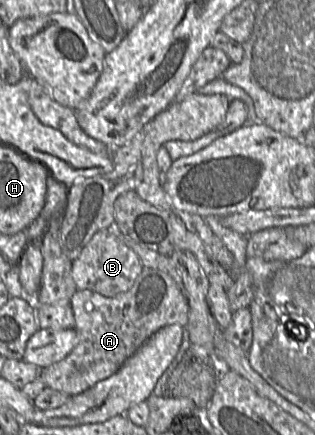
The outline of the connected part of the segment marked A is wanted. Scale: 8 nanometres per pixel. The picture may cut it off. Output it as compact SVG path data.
M146 267L143 268L133 286L125 293L115 297L106 297L90 290L78 290L72 296L70 306L76 322L77 344L64 359L40 369L38 376L47 387L70 396L80 394L116 373L160 328L172 324L185 327L189 320L188 299L174 279L162 270Z

